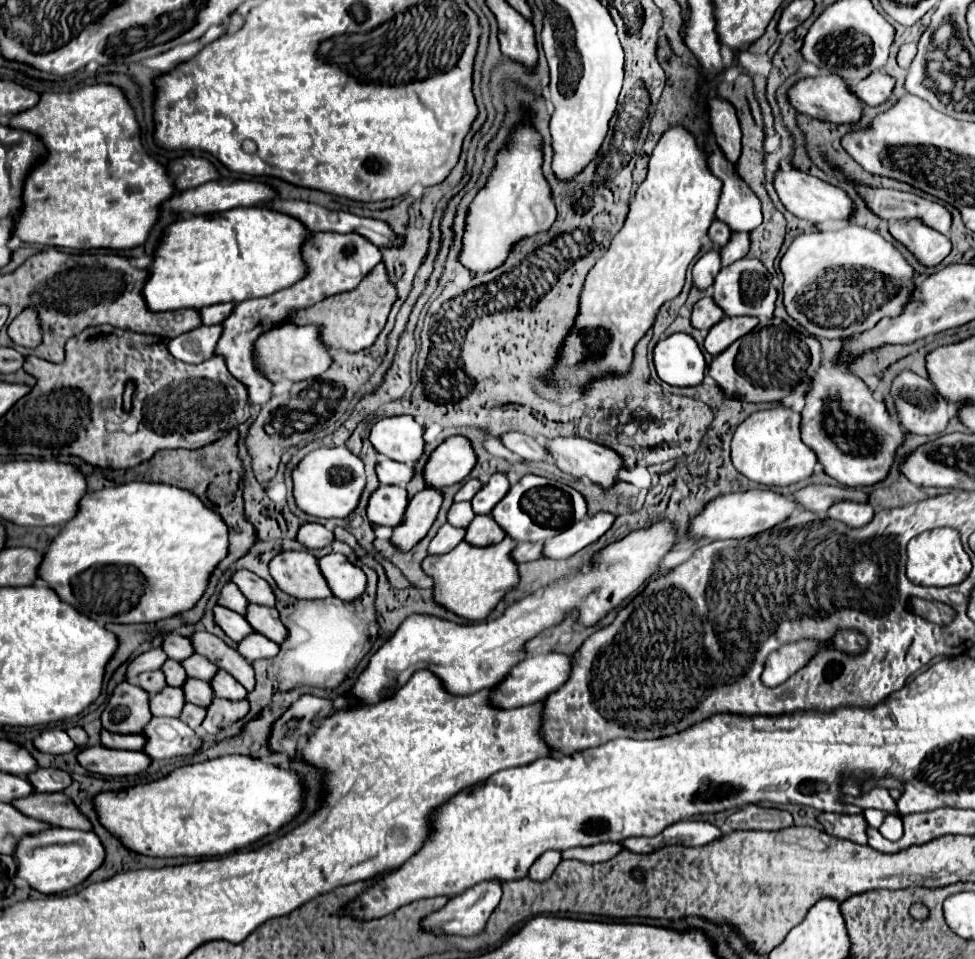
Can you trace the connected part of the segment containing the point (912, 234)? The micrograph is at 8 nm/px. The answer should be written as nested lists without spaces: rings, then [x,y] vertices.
[[[919,220],[889,222],[889,234],[929,268],[941,264],[951,252],[951,240]]]

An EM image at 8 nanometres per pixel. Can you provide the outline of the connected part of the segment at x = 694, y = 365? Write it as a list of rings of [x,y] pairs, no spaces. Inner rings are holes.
[[[671,334],[655,346],[657,376],[671,386],[697,386],[705,378],[705,358],[689,334]]]

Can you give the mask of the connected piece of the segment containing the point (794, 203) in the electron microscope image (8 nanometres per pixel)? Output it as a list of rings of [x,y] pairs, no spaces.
[[[777,170],[775,176],[773,176],[773,186],[775,186],[775,192],[779,196],[779,200],[783,202],[783,206],[795,214],[797,218],[803,218],[803,220],[809,220],[817,226],[825,226],[825,222],[835,222],[835,224],[849,224],[849,218],[853,216],[853,202],[845,196],[843,190],[811,176],[811,174],[805,174],[801,170]]]

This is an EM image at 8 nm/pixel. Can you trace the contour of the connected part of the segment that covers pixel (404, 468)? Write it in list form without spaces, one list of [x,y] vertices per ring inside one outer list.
[[[383,454],[377,456],[375,472],[377,472],[377,480],[379,480],[379,484],[405,486],[405,484],[413,478],[413,468],[411,468],[411,466],[401,464],[401,462],[393,462],[393,460],[385,458]]]

